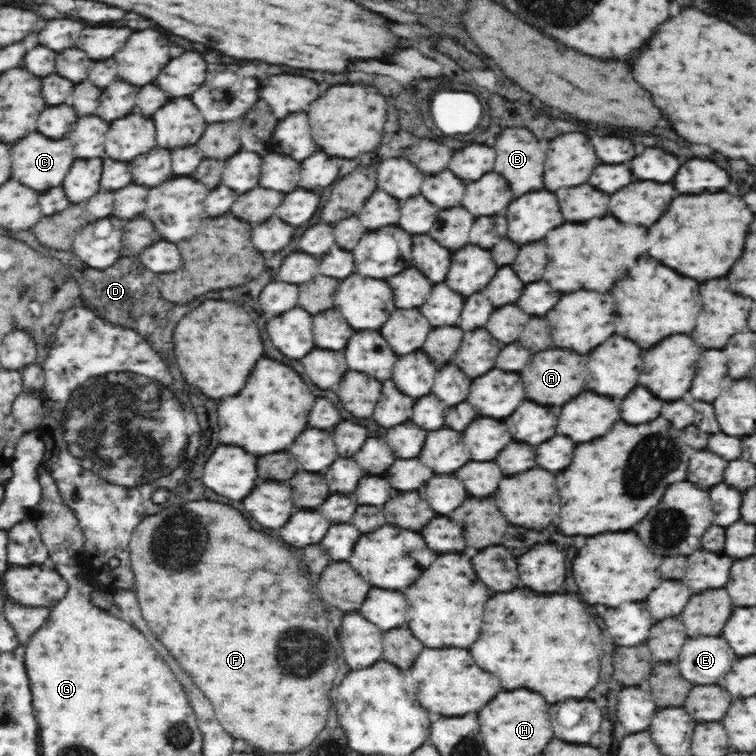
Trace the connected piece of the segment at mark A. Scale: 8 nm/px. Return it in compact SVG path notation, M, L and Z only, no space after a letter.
M544 350L532 356L532 362L520 372L526 388L526 396L532 402L538 404L550 404L550 406L562 406L568 400L572 400L576 394L584 390L584 378L586 378L586 358L582 354L574 354L568 350Z

